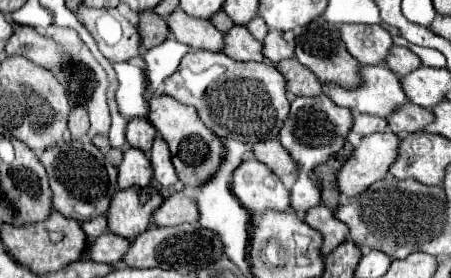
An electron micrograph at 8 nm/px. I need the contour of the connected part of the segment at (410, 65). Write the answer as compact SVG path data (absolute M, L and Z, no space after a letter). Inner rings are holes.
M393 46L389 50L389 54L385 58L385 64L397 76L407 76L409 72L417 70L417 66L421 66L419 58L409 48L399 48L399 46Z

